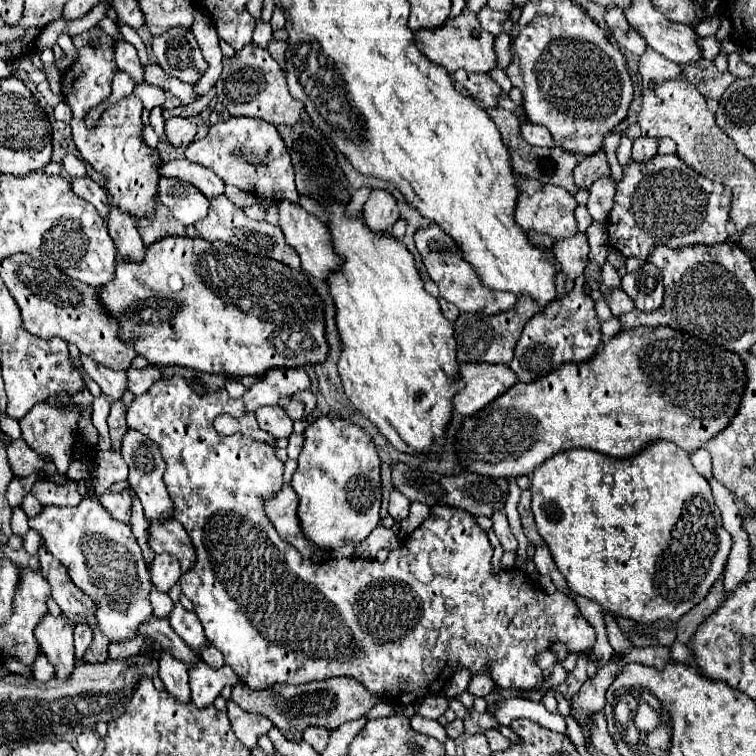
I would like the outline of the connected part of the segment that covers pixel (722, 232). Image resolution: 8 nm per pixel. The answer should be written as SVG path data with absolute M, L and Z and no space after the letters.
M655 156L651 162L631 162L623 168L623 180L617 184L613 196L613 208L607 220L609 244L623 256L637 256L647 260L655 246L669 246L673 250L695 244L717 244L727 240L727 222L731 208L731 190L721 182L711 182L701 174L695 174L683 164L679 156Z

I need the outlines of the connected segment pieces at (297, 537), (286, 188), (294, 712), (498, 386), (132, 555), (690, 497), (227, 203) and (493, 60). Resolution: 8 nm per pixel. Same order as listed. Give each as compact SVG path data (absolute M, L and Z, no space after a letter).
M285 484L281 488L281 492L275 494L275 498L265 502L267 516L273 522L279 536L285 542L293 544L301 552L303 558L311 558L319 550L319 546L313 546L303 536L301 526L299 526L299 518L297 518L297 506L299 506L299 498L297 498L295 490L289 484Z
M239 116L211 126L205 138L195 140L187 146L185 158L213 170L225 184L233 184L243 192L257 194L269 200L287 198L295 204L299 202L299 194L295 188L295 174L285 142L275 126L259 118Z
M325 678L311 684L291 686L291 684L275 684L267 690L251 690L249 686L243 686L241 682L233 688L231 700L241 706L245 712L255 712L267 716L289 740L299 742L301 732L307 726L323 726L327 730L335 730L341 724L355 720L363 714L367 714L379 700L379 696L371 694L361 682L353 678Z
M461 364L459 372L465 382L465 388L459 390L453 402L455 410L463 416L477 414L517 382L515 374L509 370L507 364L495 364L495 366Z
M85 498L79 506L73 508L61 508L61 506L43 506L43 512L35 518L29 518L31 530L37 530L45 548L67 568L71 580L85 592L95 598L95 604L99 606L99 614L95 614L101 632L111 642L125 642L135 636L135 626L143 622L143 618L149 618L153 614L153 606L149 602L149 590L151 590L151 576L145 566L141 548L137 546L131 528L115 518L101 506L99 500Z
M655 442L655 444L647 446L641 454L637 454L633 458L625 458L625 460L611 458L611 456L595 456L595 452L587 450L587 448L573 448L573 450L559 452L533 472L531 494L533 494L531 510L535 514L537 532L549 546L549 552L553 554L553 560L559 568L559 572L565 576L569 588L575 594L601 604L603 610L611 612L613 616L629 618L633 622L643 622L643 624L653 624L655 620L677 622L683 614L687 614L693 606L697 606L707 596L709 588L719 580L719 576L723 574L723 566L727 562L727 554L733 544L731 536L727 534L727 530L723 530L723 526L719 522L719 508L713 502L709 482L693 468L689 452L683 452L679 446L675 446L671 442Z
M221 194L219 198L213 198L211 200L211 210L207 214L207 218L203 218L201 222L195 224L197 232L201 238L205 240L213 240L213 238L223 238L227 242L231 242L233 246L245 250L245 252L251 252L251 254L263 254L267 258L275 258L279 262L287 262L287 266L291 268L301 268L299 266L299 256L295 254L295 250L285 242L285 236L283 232L277 228L277 226L271 226L267 222L257 222L257 220L251 220L243 214L243 210L239 206L235 206L231 200L227 200L225 194Z
M463 12L457 18L447 20L441 28L435 30L419 30L415 34L417 38L417 48L437 66L443 66L449 74L455 70L465 70L465 72L475 72L475 74L487 74L497 66L497 54L493 50L493 40L489 32L485 32L473 12Z

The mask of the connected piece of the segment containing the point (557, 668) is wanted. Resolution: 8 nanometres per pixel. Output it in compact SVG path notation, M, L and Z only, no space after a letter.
M557 662L555 666L553 666L553 676L549 678L549 680L544 680L543 683L537 688L538 690L549 689L553 686L557 686L557 684L561 684L561 682L565 682L567 680L567 672L561 668L561 664Z

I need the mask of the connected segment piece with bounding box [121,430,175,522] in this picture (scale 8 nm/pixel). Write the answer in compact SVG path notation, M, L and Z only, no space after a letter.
M129 430L123 436L123 442L121 442L121 454L123 454L123 460L129 466L129 484L143 504L145 520L147 522L165 522L165 520L173 518L175 506L173 506L171 496L167 494L167 488L165 488L165 482L163 482L165 462L159 456L159 448L155 446L155 442L151 442L149 438L143 438L143 434L139 434L137 430Z

